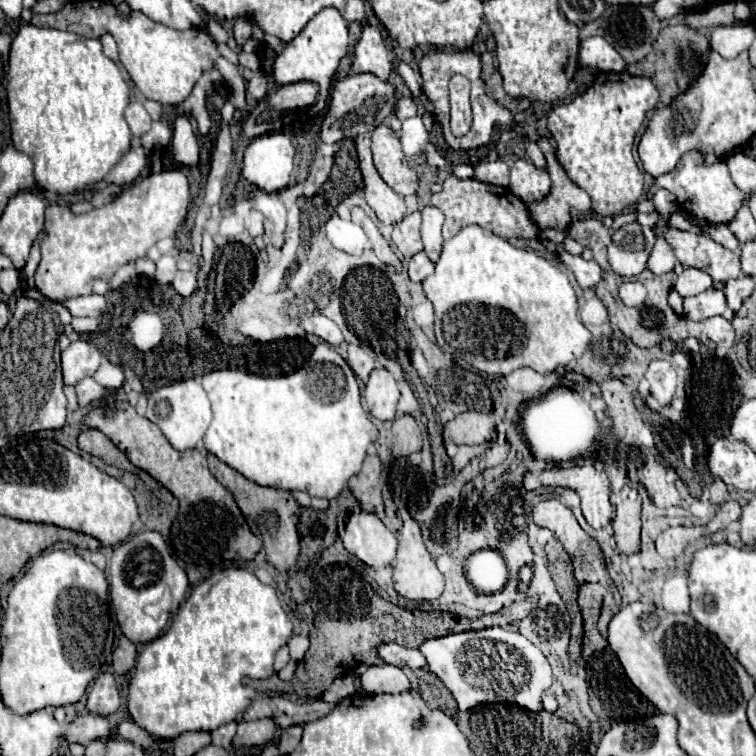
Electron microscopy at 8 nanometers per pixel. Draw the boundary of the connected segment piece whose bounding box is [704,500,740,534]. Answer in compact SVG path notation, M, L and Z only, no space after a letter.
M730 500L730 502L722 504L718 514L704 526L704 534L712 534L712 532L716 532L720 528L726 528L730 522L738 520L738 516L740 516L740 504L738 502Z

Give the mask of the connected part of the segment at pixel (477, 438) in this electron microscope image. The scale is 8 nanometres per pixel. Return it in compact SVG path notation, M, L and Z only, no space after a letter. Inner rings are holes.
M462 412L444 426L444 434L454 440L454 444L482 444L492 440L496 430L494 418L482 412Z

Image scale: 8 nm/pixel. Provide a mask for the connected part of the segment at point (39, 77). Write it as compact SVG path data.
M23 23L8 66L12 142L32 158L36 182L44 190L66 194L96 184L130 150L132 134L124 120L130 88L120 66L102 52L100 40Z

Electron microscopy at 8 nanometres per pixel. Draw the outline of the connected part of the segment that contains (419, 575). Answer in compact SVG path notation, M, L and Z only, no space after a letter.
M404 516L402 520L404 526L398 532L398 556L394 562L394 590L408 600L436 600L444 590L444 578L422 542L418 522L410 516Z

